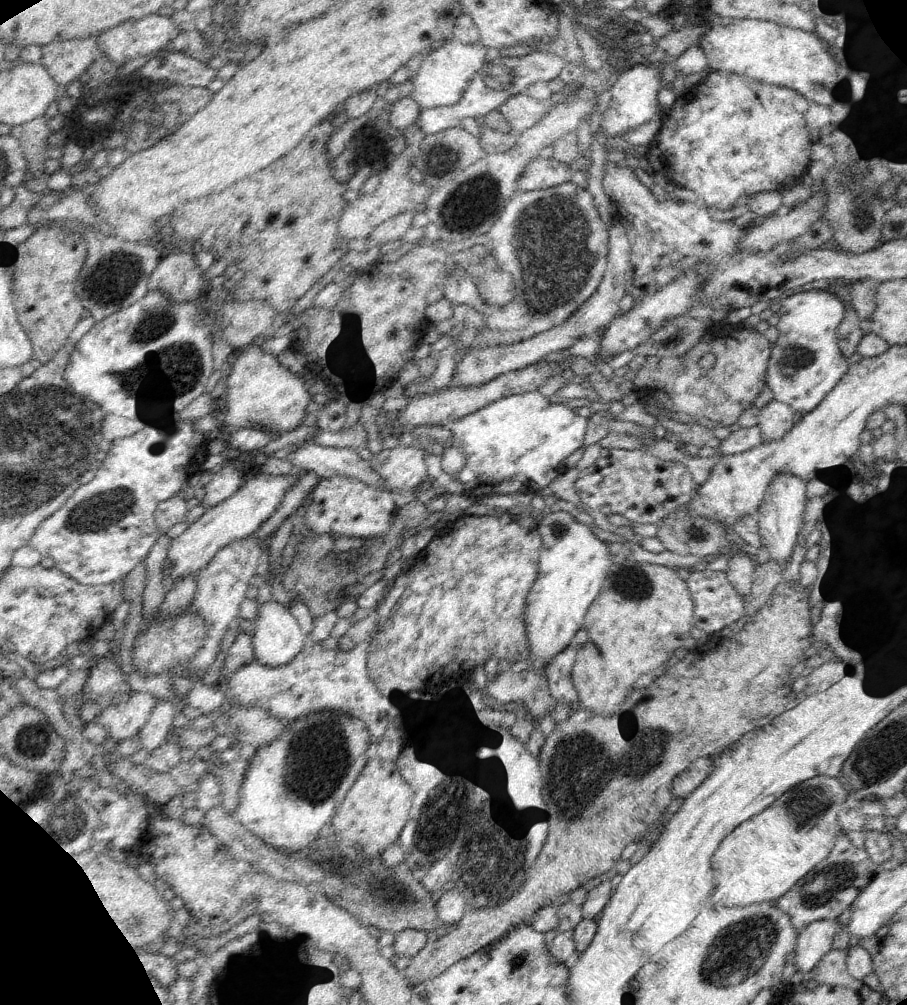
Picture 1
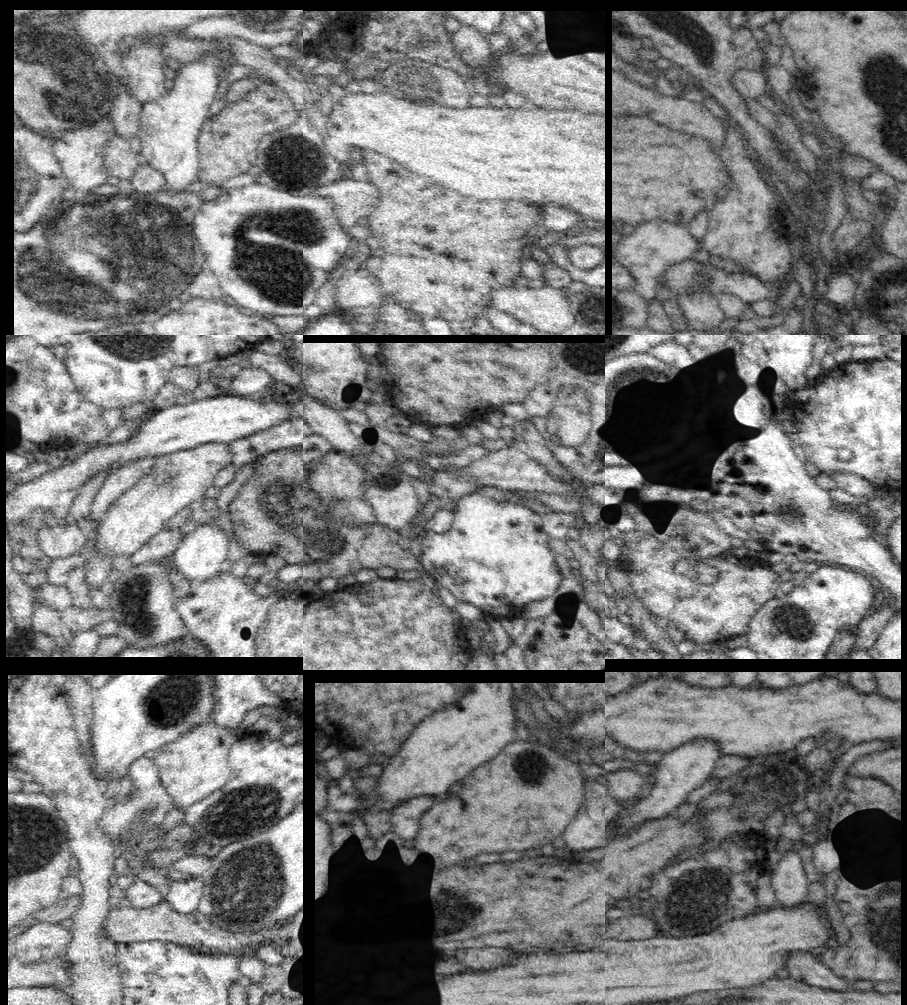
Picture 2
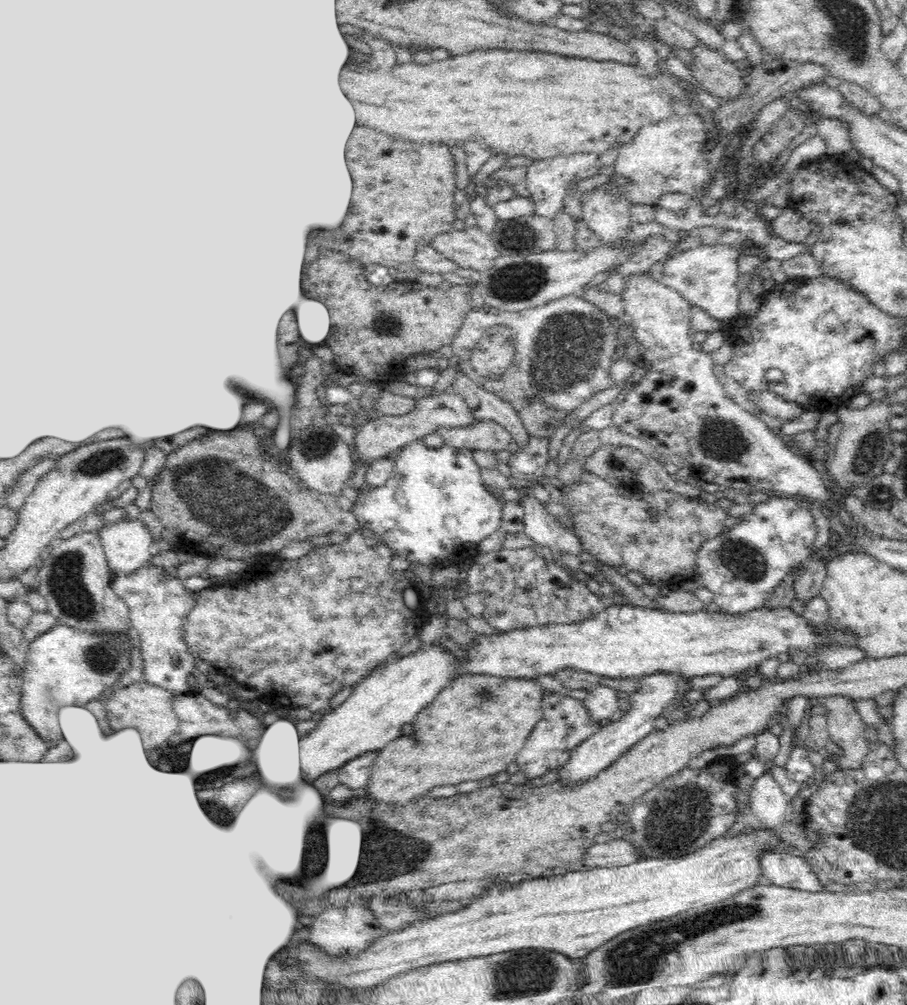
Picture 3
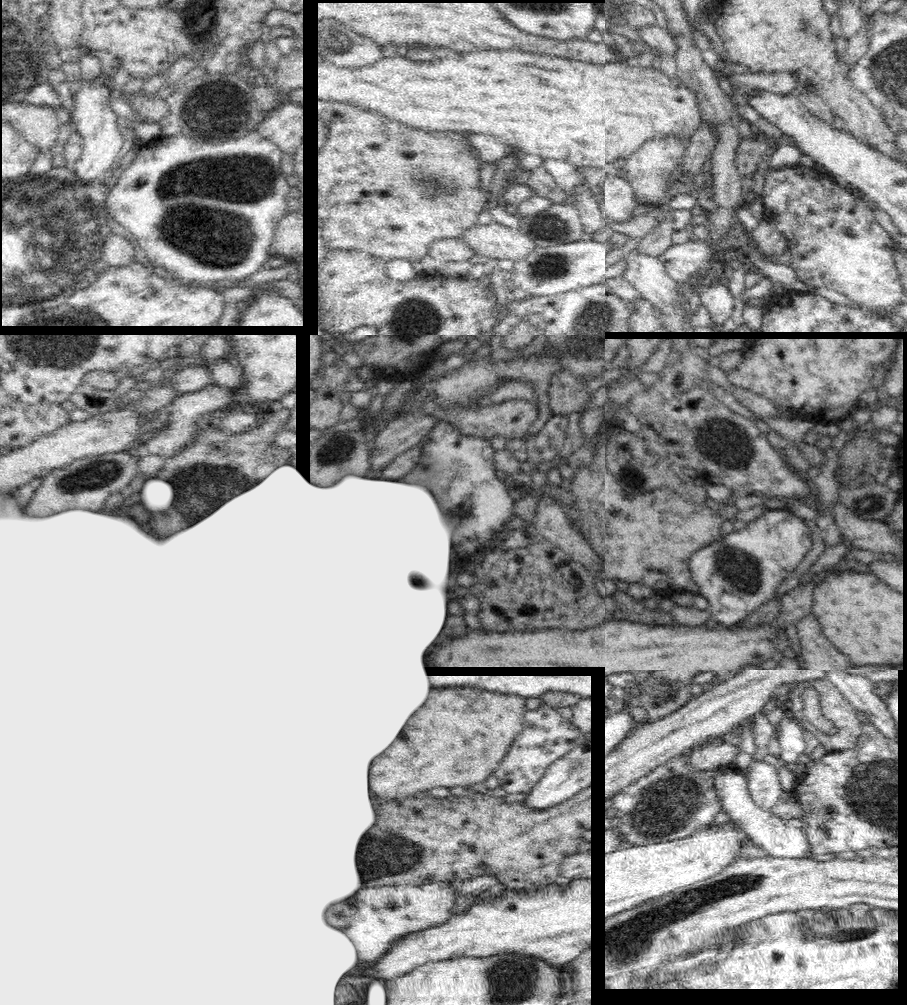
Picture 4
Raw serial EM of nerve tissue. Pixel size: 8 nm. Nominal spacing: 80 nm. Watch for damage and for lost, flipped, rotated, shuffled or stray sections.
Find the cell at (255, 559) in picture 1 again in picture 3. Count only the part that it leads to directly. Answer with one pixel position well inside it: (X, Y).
(84, 478)

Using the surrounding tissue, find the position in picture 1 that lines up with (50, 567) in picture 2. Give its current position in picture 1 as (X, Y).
(137, 742)

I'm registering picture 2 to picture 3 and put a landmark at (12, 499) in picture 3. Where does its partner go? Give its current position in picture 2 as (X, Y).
(84, 517)

